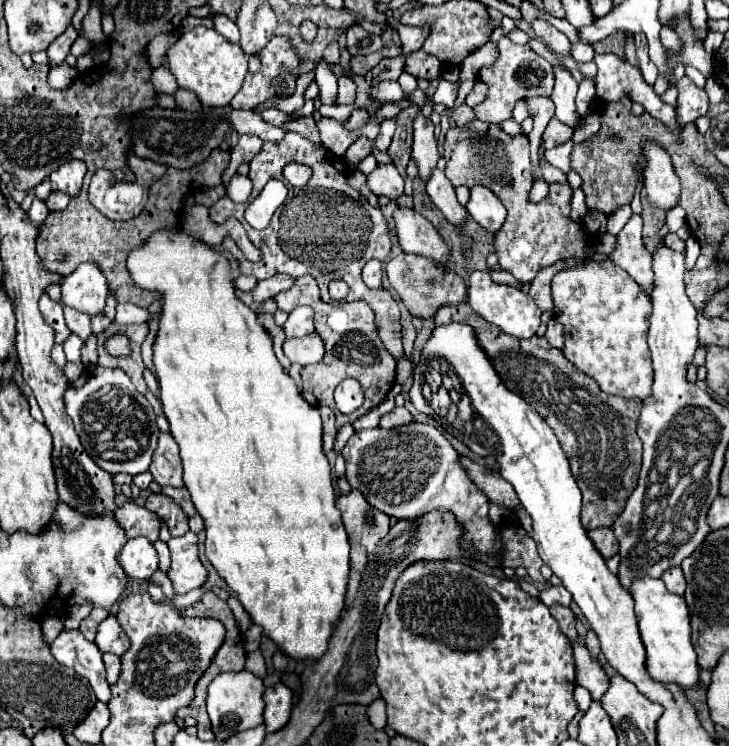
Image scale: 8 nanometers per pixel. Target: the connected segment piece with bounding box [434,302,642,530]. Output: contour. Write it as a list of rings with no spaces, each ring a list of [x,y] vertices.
[[[466,302],[442,306],[434,318],[436,326],[462,322],[474,328],[478,344],[490,358],[502,382],[516,390],[554,430],[562,450],[570,460],[572,474],[582,492],[582,524],[584,528],[612,526],[618,512],[624,510],[628,496],[638,482],[638,470],[642,466],[642,442],[636,434],[636,422],[642,400],[620,398],[602,392],[590,376],[570,366],[564,354],[550,346],[544,336],[532,336],[518,340],[488,324],[470,310]]]

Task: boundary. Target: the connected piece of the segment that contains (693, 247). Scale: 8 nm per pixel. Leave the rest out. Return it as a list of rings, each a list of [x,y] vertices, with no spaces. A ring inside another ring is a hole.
[[[690,236],[686,240],[686,268],[688,270],[694,268],[696,260],[698,260],[698,254],[700,254],[700,244],[698,244],[698,240],[694,236]]]

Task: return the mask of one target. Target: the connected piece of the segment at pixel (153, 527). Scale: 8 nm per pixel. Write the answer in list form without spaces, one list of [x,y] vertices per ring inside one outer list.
[[[132,500],[126,502],[124,506],[120,506],[114,512],[116,522],[122,526],[124,534],[128,538],[136,538],[136,536],[144,536],[150,542],[158,540],[158,532],[160,532],[160,520],[154,512],[136,506]]]

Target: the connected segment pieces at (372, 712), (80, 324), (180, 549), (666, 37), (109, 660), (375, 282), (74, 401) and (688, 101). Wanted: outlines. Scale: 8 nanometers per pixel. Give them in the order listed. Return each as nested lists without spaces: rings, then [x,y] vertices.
[[[382,698],[374,700],[368,706],[368,718],[370,718],[370,724],[374,728],[384,728],[386,726],[386,702]]]
[[[62,306],[64,308],[64,318],[66,318],[66,326],[78,334],[82,340],[86,340],[90,334],[92,334],[92,328],[90,328],[90,316],[88,314],[82,314],[70,306]]]
[[[186,532],[180,538],[170,538],[168,548],[172,560],[168,578],[172,580],[174,592],[186,594],[200,588],[206,582],[206,568],[198,558],[198,536],[194,532]]]
[[[667,26],[662,27],[660,31],[660,40],[666,50],[674,53],[678,53],[683,47],[683,43],[676,32]]]
[[[104,654],[104,664],[106,664],[106,680],[108,684],[114,684],[120,676],[120,670],[122,670],[122,664],[120,664],[120,658],[114,656],[114,654]]]
[[[380,260],[366,262],[362,269],[362,280],[368,288],[380,288],[382,286],[382,264]]]
[[[102,366],[84,368],[82,376],[70,382],[64,402],[82,446],[102,470],[110,474],[126,472],[134,476],[150,468],[152,452],[160,434],[156,414],[146,396],[134,388],[124,370]]]
[[[688,76],[678,82],[678,122],[688,124],[692,118],[700,118],[708,110],[708,96]]]

